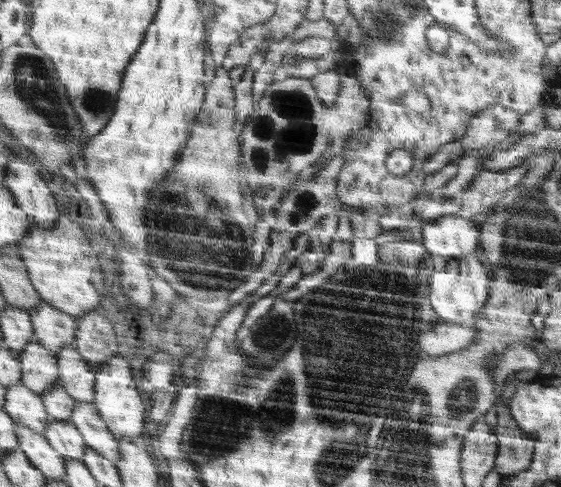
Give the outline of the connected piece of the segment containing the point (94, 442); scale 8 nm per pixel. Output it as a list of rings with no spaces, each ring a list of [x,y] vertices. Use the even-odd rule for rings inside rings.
[[[79,402],[75,407],[72,422],[84,434],[86,445],[97,454],[112,460],[119,460],[119,445],[115,435],[107,428],[106,422],[98,414],[95,403]]]

